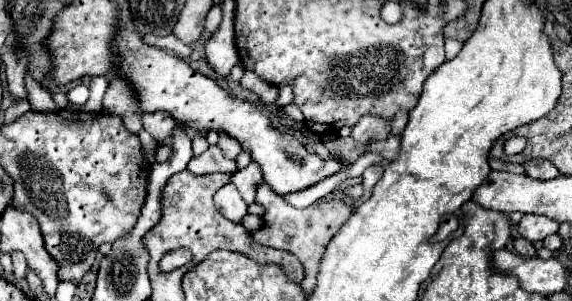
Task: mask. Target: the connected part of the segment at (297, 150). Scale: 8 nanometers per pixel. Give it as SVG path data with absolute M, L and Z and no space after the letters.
M121 27L113 41L113 47L117 49L121 59L121 65L115 73L127 75L127 79L133 81L143 111L165 111L173 115L179 125L189 127L195 133L217 131L237 139L239 145L249 151L251 159L261 167L263 181L267 181L275 193L287 195L307 189L341 169L341 163L337 159L329 159L325 163L317 155L307 153L303 141L297 135L285 135L283 129L277 129L257 103L229 95L213 79L193 71L183 59L173 57L163 49L145 45L137 31Z

